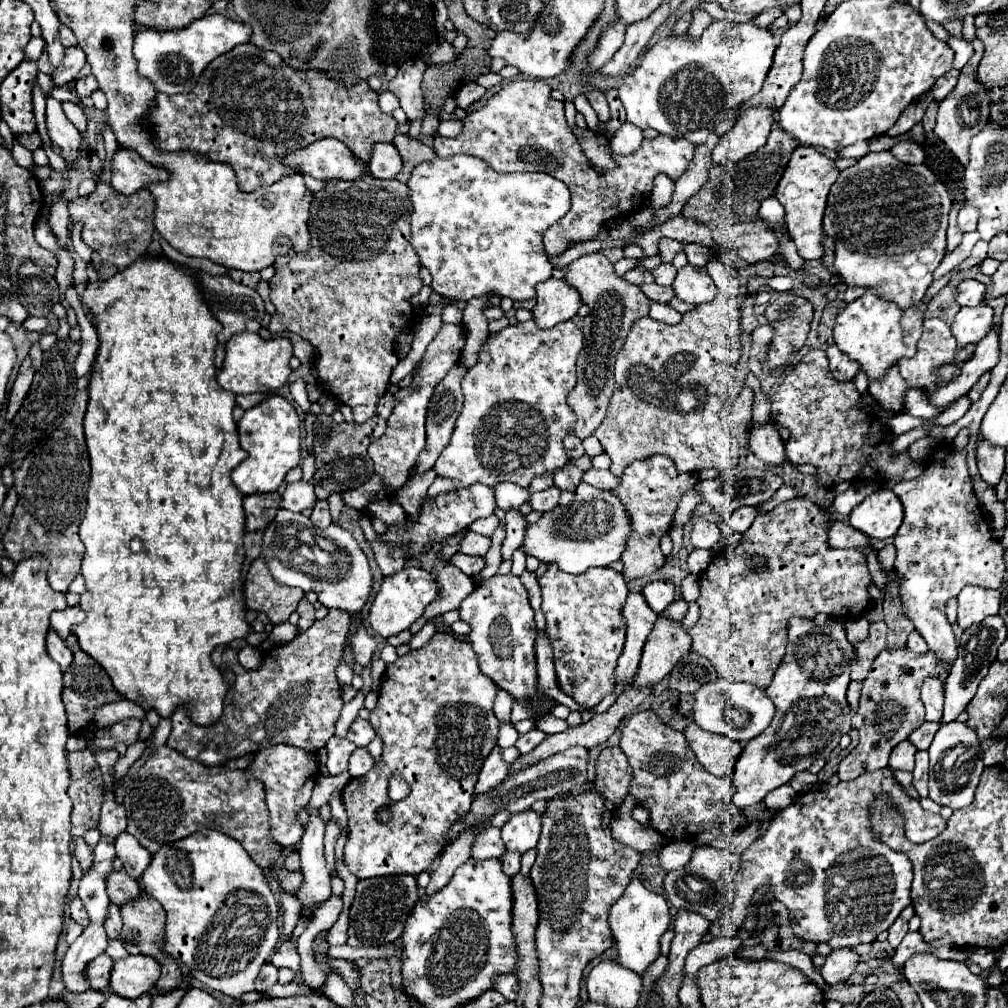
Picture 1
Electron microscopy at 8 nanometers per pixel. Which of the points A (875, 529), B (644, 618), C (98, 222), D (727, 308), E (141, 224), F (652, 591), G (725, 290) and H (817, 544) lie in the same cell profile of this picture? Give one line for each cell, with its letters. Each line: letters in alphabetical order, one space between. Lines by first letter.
A
B
C E
D G
F
H

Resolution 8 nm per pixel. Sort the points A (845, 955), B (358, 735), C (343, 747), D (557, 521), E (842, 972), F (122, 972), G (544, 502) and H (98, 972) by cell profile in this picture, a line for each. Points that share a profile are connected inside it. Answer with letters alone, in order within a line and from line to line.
A E
B
C
D
F
G
H

